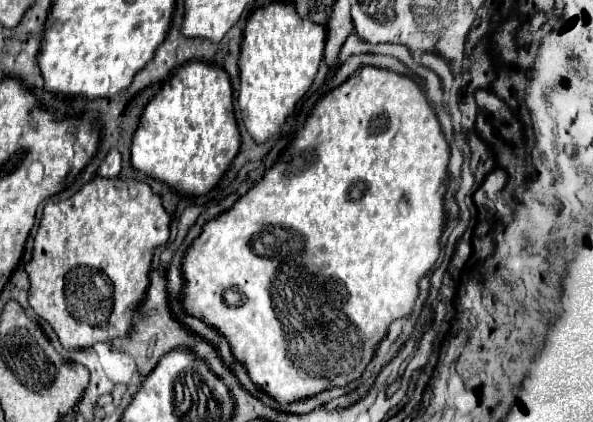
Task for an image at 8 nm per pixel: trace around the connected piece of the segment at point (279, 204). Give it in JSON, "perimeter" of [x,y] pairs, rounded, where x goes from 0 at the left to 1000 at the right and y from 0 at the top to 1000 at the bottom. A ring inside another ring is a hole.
{"perimeter":[[[605,161],[585,194],[551,218],[528,251],[508,313],[497,318],[491,346],[474,365],[464,393],[447,408],[444,427],[433,431],[413,464],[406,464],[393,483],[393,493],[342,536],[339,559],[322,578],[309,611],[312,678],[305,687],[305,711],[312,735],[379,791],[396,853],[410,858],[420,877],[423,900],[467,953],[501,953],[545,924],[582,915],[592,900],[602,900],[616,882],[619,863],[629,853],[639,810],[656,787],[659,763],[696,739],[700,711],[707,701],[707,664],[740,611],[740,569],[750,536],[750,455],[757,445],[757,370],[761,355],[740,299],[737,270],[723,246],[717,213],[703,194],[649,161]],[[386,682],[400,682],[406,697],[413,697],[410,725],[386,725],[379,716],[376,701]]]}

